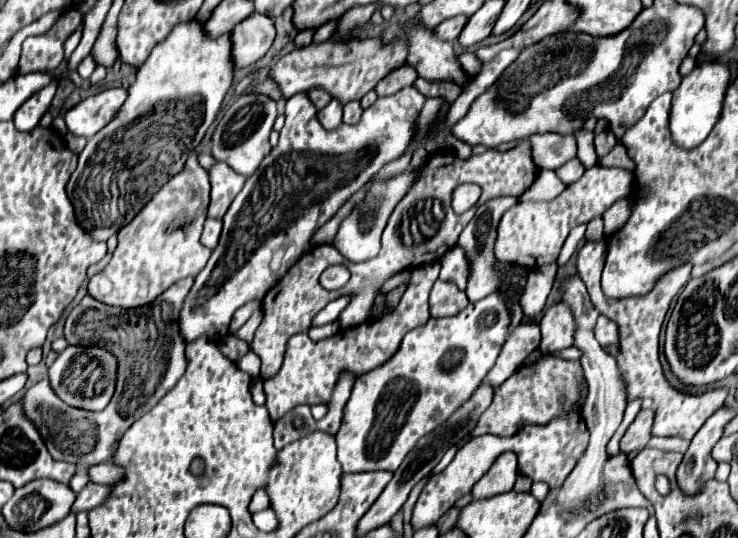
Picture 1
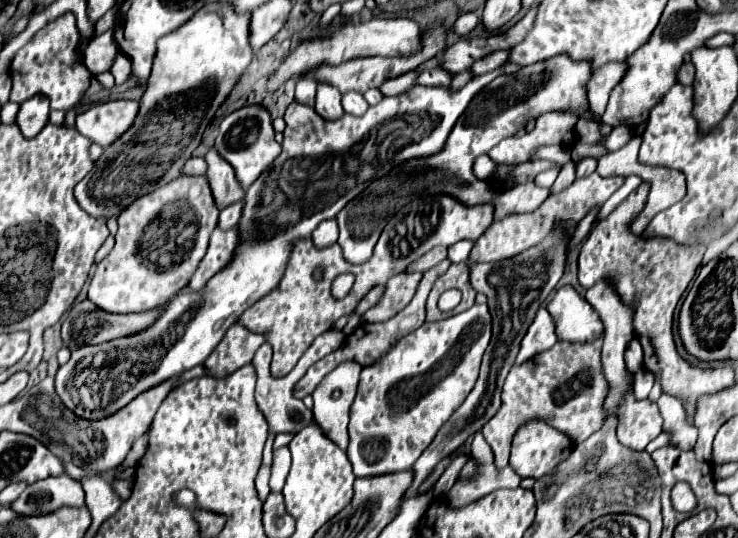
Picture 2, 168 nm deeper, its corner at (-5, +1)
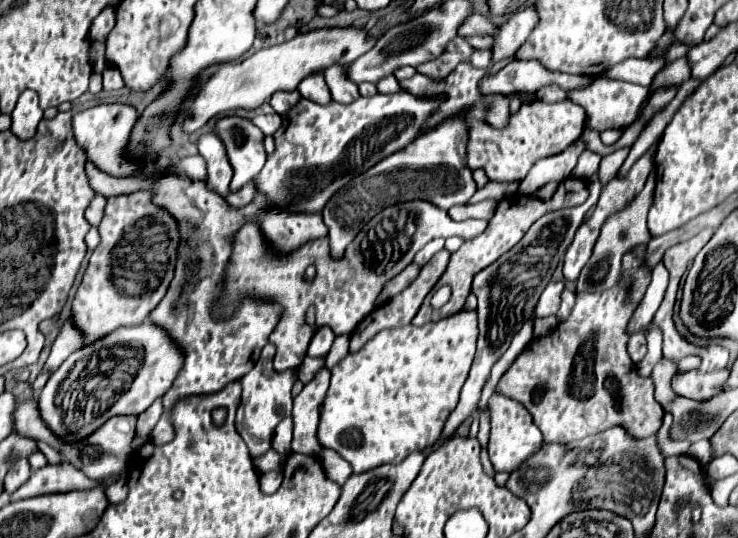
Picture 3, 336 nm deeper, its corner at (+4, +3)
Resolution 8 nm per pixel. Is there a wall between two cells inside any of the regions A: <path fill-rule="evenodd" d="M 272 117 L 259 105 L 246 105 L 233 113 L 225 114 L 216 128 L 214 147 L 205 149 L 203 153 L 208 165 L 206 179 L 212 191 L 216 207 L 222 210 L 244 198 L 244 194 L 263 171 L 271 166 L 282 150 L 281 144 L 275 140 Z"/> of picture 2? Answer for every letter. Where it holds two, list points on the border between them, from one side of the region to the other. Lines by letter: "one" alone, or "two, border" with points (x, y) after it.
A: two, border (213, 148), (232, 167), (240, 187), (245, 192)

